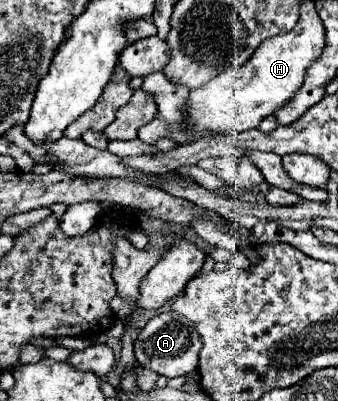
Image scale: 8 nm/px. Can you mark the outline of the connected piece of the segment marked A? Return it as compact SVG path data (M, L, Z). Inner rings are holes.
M174 310L162 312L160 316L148 320L148 324L140 330L138 338L134 340L136 362L166 378L192 374L198 368L200 348L202 348L202 340L200 340L200 334L196 332L196 326Z

